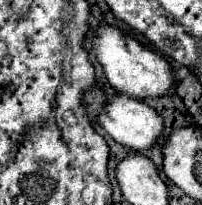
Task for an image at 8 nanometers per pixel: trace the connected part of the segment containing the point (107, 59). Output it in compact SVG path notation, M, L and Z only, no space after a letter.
M102 26L94 38L94 50L96 50L98 62L104 68L108 82L126 96L134 96L136 100L160 98L160 96L166 96L176 86L176 74L170 62L162 58L158 52L146 50L144 46L140 46L140 42L132 40L118 28Z

